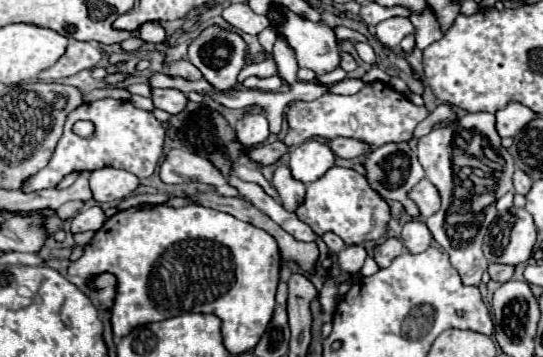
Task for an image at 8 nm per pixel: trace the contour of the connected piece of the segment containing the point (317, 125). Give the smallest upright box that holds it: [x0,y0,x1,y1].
[283,81,425,149]

